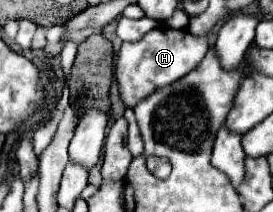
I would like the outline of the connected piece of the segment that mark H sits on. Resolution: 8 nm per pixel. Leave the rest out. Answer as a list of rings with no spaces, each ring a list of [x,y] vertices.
[[[157,27],[145,33],[135,43],[123,43],[117,55],[117,83],[121,99],[127,107],[135,107],[137,101],[149,97],[153,89],[167,85],[169,81],[177,81],[185,73],[193,71],[209,49],[205,35],[195,35],[189,29],[171,29],[171,27]]]

